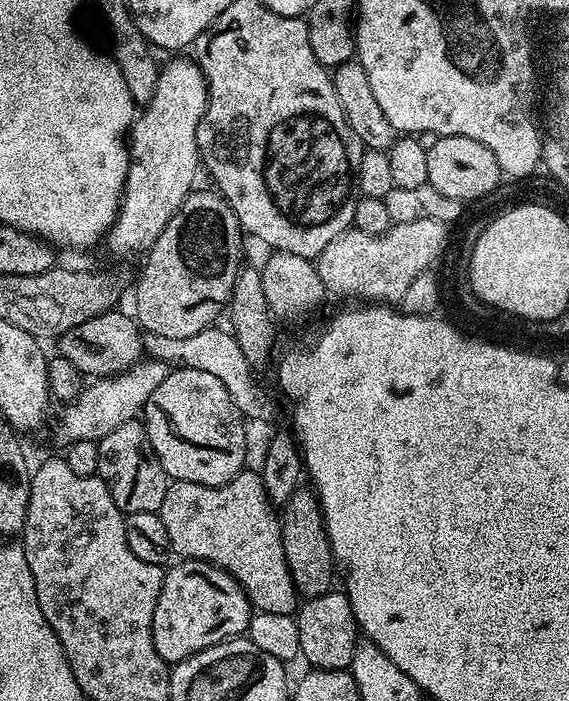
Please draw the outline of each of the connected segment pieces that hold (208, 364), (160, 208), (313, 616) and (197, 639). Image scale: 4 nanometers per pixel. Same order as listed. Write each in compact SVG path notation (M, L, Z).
M220 326L203 328L198 334L191 335L190 338L167 338L162 334L154 334L153 332L144 332L143 348L149 359L162 361L169 366L185 367L190 369L206 370L208 374L214 374L226 390L230 391L235 406L238 408L244 419L243 433L246 439L246 458L244 459L245 467L249 471L259 471L266 460L266 454L270 448L270 438L275 436L276 426L274 426L274 418L276 416L276 408L268 396L261 396L259 388L254 385L254 369L249 364L246 357L242 353L236 337L227 329L222 330Z
M172 58L167 65L166 63L161 67L158 74L158 82L156 83L156 93L154 98L146 105L143 105L142 111L139 113L138 118L133 119L130 129L130 135L127 139L128 142L128 173L126 174L126 186L124 187L124 196L120 200L120 213L116 215L116 221L113 222L112 227L108 230L106 237L106 245L116 256L136 256L147 253L149 248L154 246L154 242L158 238L158 234L162 234L162 230L166 230L166 226L170 222L170 218L174 218L176 211L182 206L184 199L191 194L197 187L196 184L196 171L199 173L202 168L202 161L200 159L200 151L198 150L198 142L196 135L198 134L198 126L200 119L204 116L204 111L208 105L208 84L204 81L204 75L200 69L199 64L195 59L188 58L188 60L176 60L180 58Z
M333 590L321 596L311 596L299 605L295 613L300 656L309 660L312 668L322 670L351 669L354 650L358 643L358 629L354 610L343 591Z
M181 559L165 571L158 606L154 606L154 650L170 666L178 665L196 652L224 640L243 637L253 615L252 603L229 572L207 560Z

